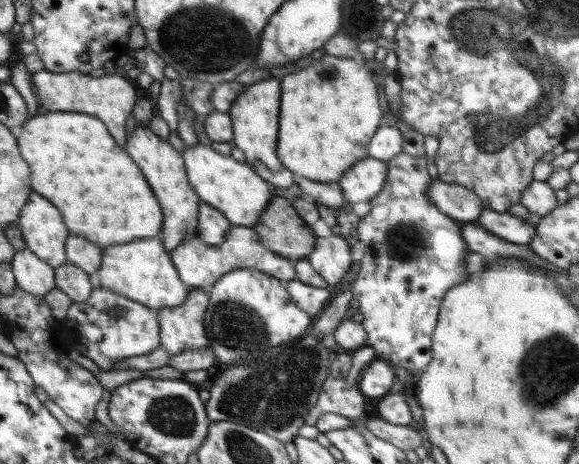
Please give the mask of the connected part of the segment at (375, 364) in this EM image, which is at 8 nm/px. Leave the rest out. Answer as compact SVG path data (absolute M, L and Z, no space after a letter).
M375 359L361 373L360 391L367 397L383 397L394 390L394 367L388 361Z

